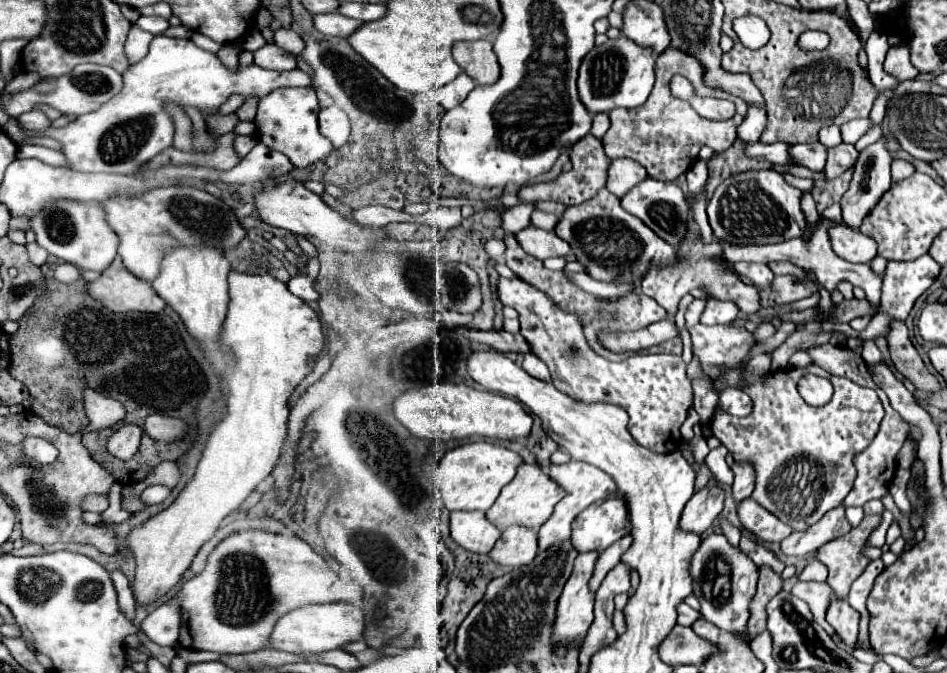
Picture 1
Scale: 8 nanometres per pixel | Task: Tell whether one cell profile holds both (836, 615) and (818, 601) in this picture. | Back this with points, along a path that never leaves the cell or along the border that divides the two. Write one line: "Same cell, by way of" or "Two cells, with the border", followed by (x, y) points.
Two cells, with the border (832, 593), (826, 611), (826, 621), (835, 629), (836, 637)

